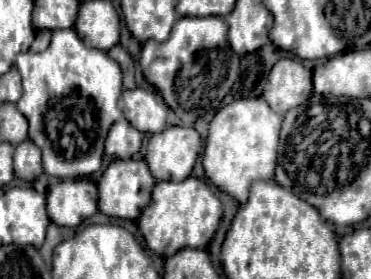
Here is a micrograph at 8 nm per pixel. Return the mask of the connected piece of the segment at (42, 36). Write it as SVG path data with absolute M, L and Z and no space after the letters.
M36 31L36 39L34 39L30 51L44 51L44 47L48 47L50 39L52 39L50 31Z

